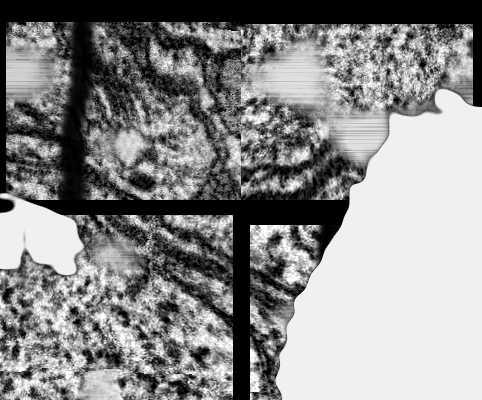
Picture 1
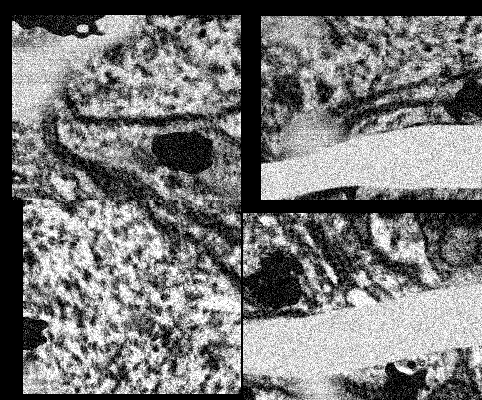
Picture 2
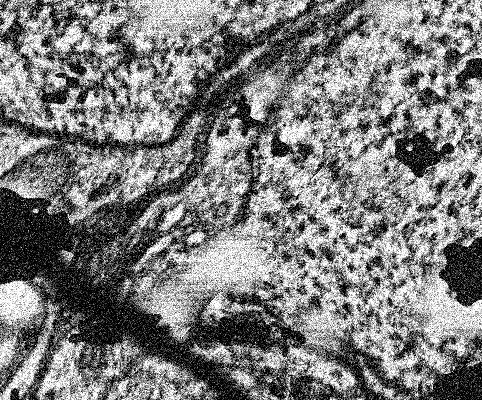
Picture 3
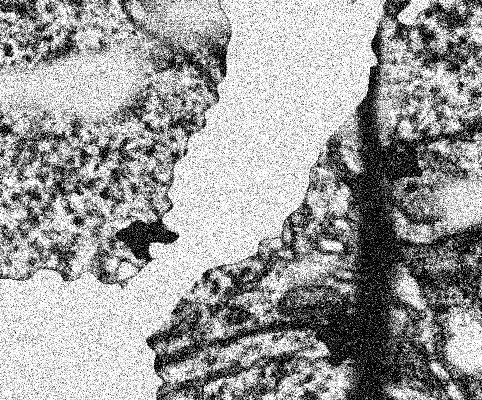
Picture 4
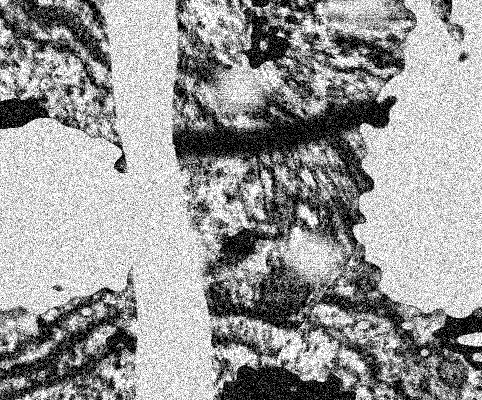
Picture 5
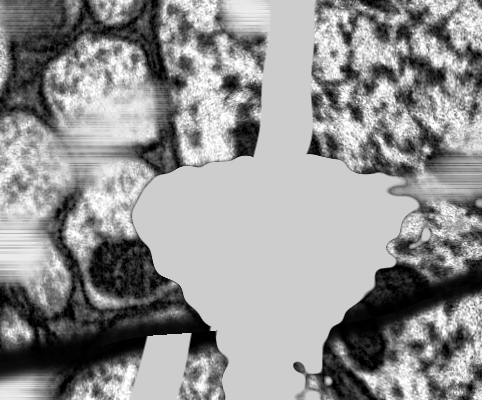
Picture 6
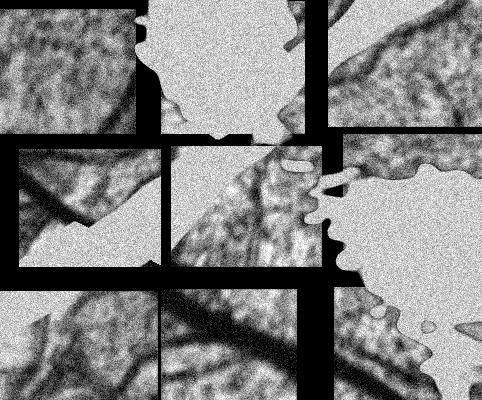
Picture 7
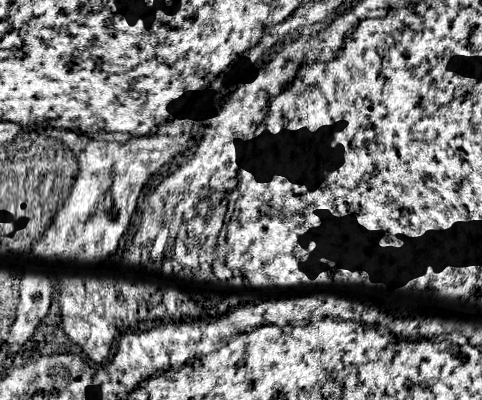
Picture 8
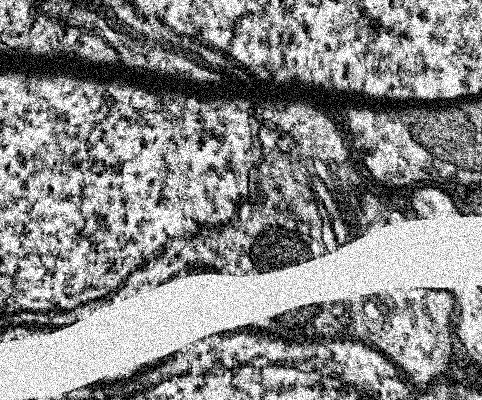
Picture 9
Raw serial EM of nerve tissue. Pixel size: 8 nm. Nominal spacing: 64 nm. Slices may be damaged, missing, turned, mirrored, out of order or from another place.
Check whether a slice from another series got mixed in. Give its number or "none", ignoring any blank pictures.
6

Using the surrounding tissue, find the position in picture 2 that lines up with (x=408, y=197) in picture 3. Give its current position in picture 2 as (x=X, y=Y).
(x=78, y=343)

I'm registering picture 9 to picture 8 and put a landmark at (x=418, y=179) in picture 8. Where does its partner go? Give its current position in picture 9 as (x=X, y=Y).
(x=68, y=116)

